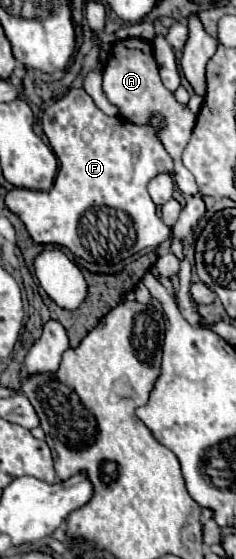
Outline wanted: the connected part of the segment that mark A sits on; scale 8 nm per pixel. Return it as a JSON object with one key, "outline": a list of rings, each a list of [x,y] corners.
{"outline":[[[144,39],[116,41],[112,45],[112,57],[108,57],[108,61],[104,65],[102,89],[104,89],[104,95],[110,99],[110,103],[116,105],[120,115],[126,117],[128,121],[142,125],[150,119],[152,113],[160,115],[166,121],[166,127],[158,133],[158,137],[160,137],[164,149],[174,159],[174,181],[184,195],[198,195],[198,185],[194,183],[194,175],[190,175],[190,171],[182,163],[182,151],[192,135],[196,115],[188,109],[188,105],[178,103],[174,93],[162,85],[160,75],[158,75],[158,65],[152,55],[152,45]]]}

